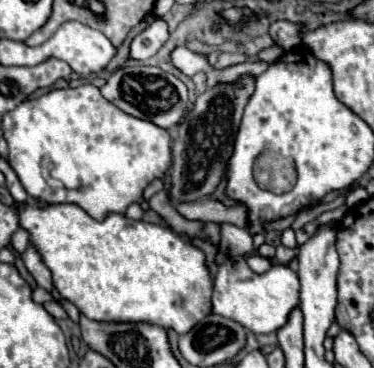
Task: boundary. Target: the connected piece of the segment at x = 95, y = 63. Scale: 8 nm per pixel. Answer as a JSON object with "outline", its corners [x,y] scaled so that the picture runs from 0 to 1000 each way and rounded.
{"outline":[[[174,60],[158,71],[158,82],[110,125],[72,125],[61,120],[61,152],[56,152],[56,179],[99,179],[131,158],[158,158],[174,163],[206,201],[238,207],[281,190],[281,179],[297,168],[297,158],[313,147],[313,130],[259,82],[217,65],[217,60]]]}

